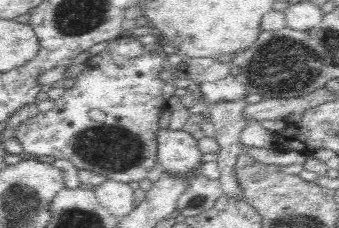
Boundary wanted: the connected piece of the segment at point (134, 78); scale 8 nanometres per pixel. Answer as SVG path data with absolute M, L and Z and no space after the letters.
M122 34L119 38L112 40L107 44L106 49L101 53L96 54L90 60L88 60L85 65L86 68L77 75L77 79L73 86L67 88L64 95L62 95L57 100L54 100L53 108L47 112L39 112L32 118L26 120L23 124L16 129L16 138L19 139L23 146L23 152L29 154L31 158L36 158L38 156L53 156L56 159L65 159L69 161L76 169L85 169L95 172L95 174L100 174L107 180L114 180L124 183L130 183L136 186L138 182L143 179L147 179L147 176L151 169L159 168L158 164L158 131L159 128L159 114L161 114L161 109L165 106L161 95L161 88L165 82L161 81L159 75L163 70L164 55L156 50L154 52L148 52L143 49L143 45L138 37L129 37L129 35Z

